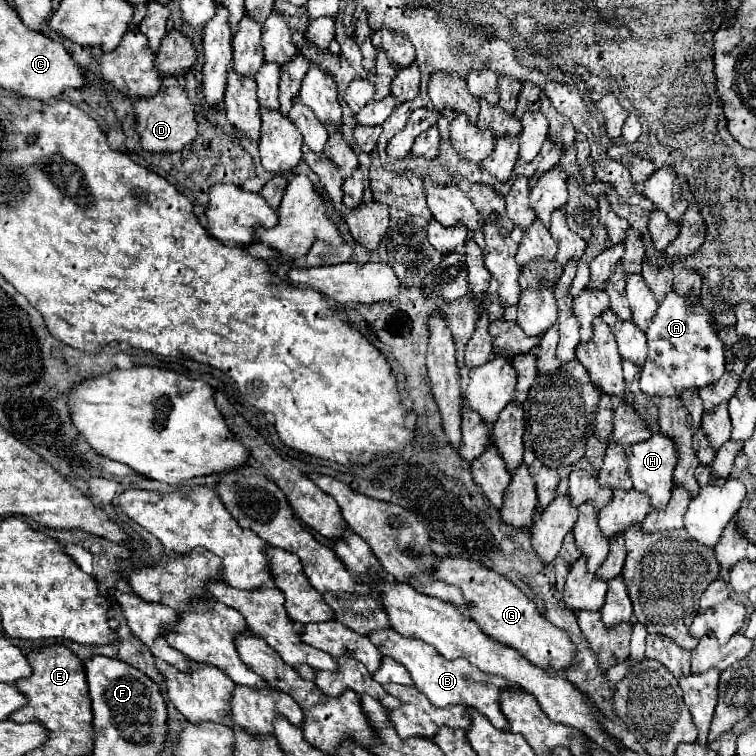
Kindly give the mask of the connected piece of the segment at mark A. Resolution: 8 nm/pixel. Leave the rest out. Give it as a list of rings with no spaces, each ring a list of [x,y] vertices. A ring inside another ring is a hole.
[[[667,293],[657,307],[645,335],[649,355],[641,369],[639,387],[651,399],[665,395],[681,395],[685,389],[699,389],[711,385],[725,373],[723,341],[717,335],[711,315],[705,315],[705,307],[699,301],[691,301],[689,293]]]

